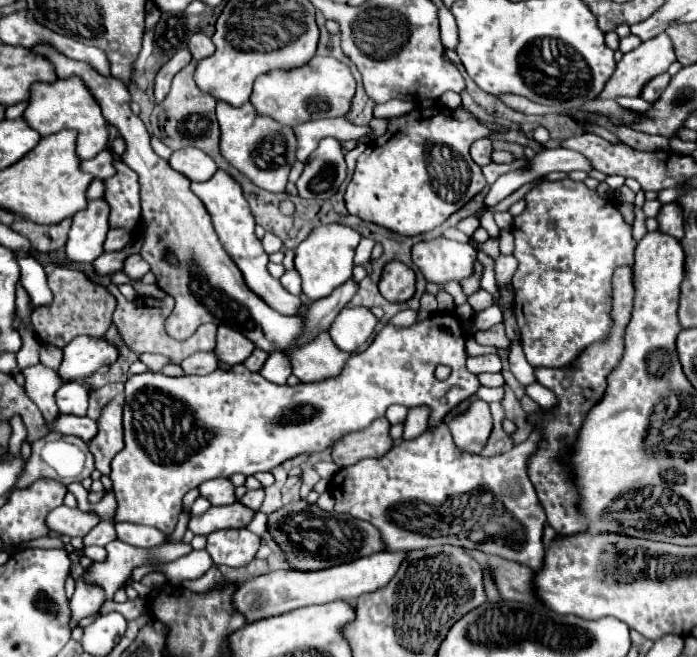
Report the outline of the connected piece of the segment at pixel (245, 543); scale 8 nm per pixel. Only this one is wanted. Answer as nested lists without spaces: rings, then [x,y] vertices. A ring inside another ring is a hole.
[[[227,529],[227,531],[213,531],[207,537],[205,547],[215,565],[229,565],[229,567],[243,567],[247,565],[257,549],[259,549],[259,535],[247,529]]]

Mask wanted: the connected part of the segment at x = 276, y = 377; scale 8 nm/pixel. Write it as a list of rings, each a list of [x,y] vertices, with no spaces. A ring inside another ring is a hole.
[[[271,353],[269,359],[265,361],[263,369],[259,371],[263,377],[267,377],[271,383],[277,383],[277,385],[285,385],[287,383],[287,377],[291,375],[291,363],[289,363],[289,357],[285,353]]]

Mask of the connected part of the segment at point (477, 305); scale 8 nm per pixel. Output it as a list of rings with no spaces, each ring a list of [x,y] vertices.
[[[483,289],[469,296],[467,302],[471,305],[475,314],[494,304],[492,295]]]

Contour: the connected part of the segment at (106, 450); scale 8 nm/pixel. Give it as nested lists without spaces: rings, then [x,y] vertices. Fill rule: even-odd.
[[[117,399],[109,401],[101,409],[101,417],[97,419],[97,435],[89,441],[89,451],[95,457],[95,469],[99,469],[103,475],[109,475],[109,463],[111,459],[123,449],[123,425],[121,425],[121,403]]]

